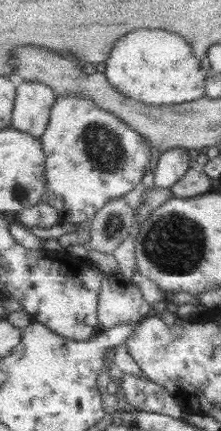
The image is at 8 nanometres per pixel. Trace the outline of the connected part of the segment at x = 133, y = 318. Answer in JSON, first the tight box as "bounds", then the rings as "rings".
{"bounds":[99,276,156,329],"rings":[[[111,276],[103,284],[101,300],[99,300],[99,323],[103,329],[113,329],[120,325],[143,323],[156,313],[155,309],[141,294],[141,290],[132,281],[126,282],[121,276]]]}

